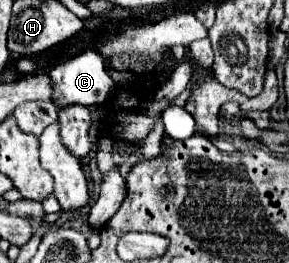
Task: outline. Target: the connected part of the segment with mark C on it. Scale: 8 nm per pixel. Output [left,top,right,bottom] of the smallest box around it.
[49,49,117,107]

